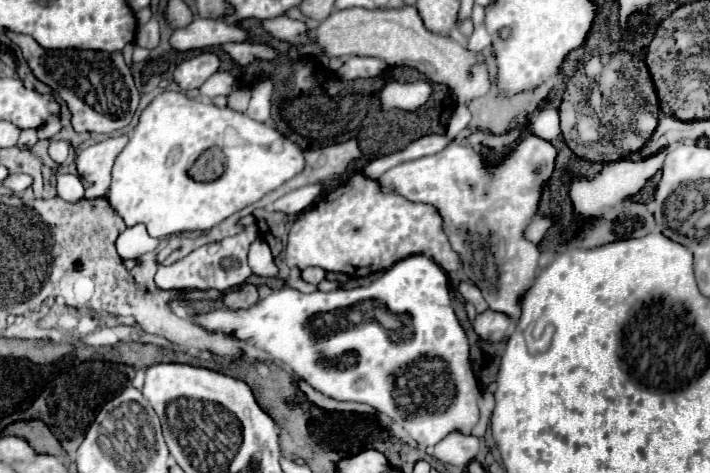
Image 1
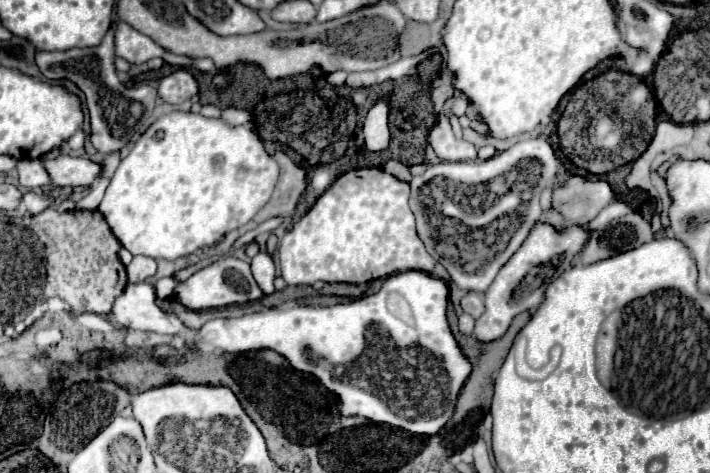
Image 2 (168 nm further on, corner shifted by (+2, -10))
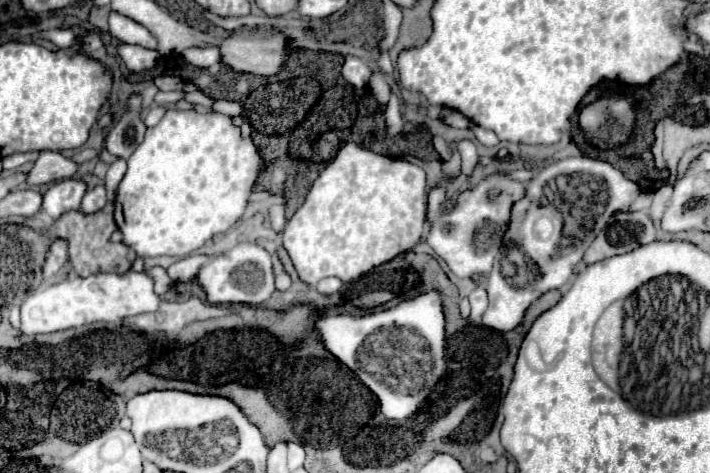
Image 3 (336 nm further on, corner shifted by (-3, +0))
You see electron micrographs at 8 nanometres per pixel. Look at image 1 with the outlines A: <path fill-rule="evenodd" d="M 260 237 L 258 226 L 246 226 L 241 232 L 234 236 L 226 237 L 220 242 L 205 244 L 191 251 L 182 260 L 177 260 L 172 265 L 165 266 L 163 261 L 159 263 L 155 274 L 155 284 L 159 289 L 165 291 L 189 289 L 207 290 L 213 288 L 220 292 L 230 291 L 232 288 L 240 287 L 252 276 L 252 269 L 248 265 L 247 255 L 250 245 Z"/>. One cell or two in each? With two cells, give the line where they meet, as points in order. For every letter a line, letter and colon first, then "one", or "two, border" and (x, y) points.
A: one

